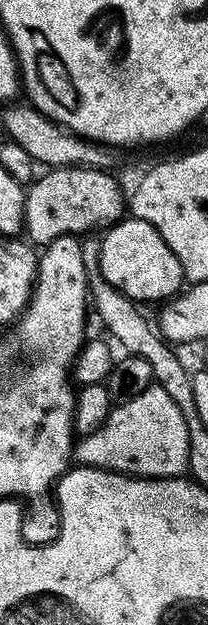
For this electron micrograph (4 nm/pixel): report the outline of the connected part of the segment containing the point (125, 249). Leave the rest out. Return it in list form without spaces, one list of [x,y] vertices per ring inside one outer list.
[[[124,218],[107,229],[100,240],[100,264],[106,282],[135,302],[167,301],[186,284],[182,262],[178,262],[174,250],[166,246],[166,238],[145,220]]]

